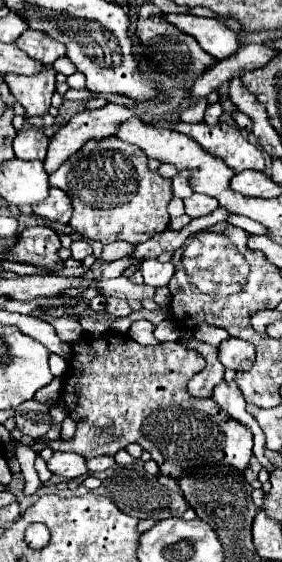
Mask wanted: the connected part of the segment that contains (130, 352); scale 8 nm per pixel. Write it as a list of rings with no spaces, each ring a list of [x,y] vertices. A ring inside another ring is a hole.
[[[107,333],[103,337],[81,337],[71,345],[71,361],[63,375],[63,389],[59,397],[49,403],[49,407],[63,405],[67,415],[75,421],[75,435],[69,441],[35,441],[31,449],[39,453],[45,447],[53,451],[73,451],[83,455],[85,459],[115,455],[119,449],[125,449],[129,443],[139,443],[145,451],[151,453],[153,461],[159,465],[161,473],[177,479],[185,469],[203,463],[223,461],[231,467],[245,469],[251,459],[253,449],[253,433],[249,427],[229,417],[215,401],[211,399],[195,399],[187,391],[187,383],[205,367],[205,359],[195,349],[180,342],[162,342],[159,345],[139,345],[129,335]]]

